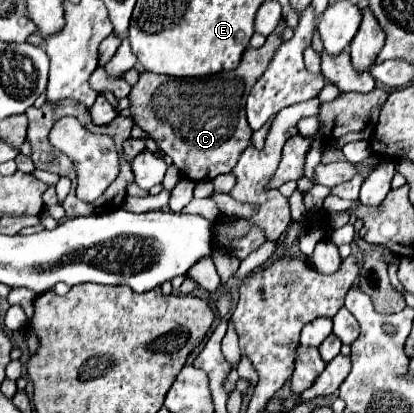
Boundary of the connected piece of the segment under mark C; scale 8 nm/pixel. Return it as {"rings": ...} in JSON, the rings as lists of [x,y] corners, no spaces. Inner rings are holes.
{"rings":[[[282,17],[282,21],[278,23],[276,31],[266,39],[266,43],[264,43],[260,49],[252,49],[252,47],[248,47],[248,49],[244,51],[244,55],[242,55],[240,65],[238,65],[236,69],[232,69],[232,71],[222,71],[222,73],[216,73],[216,75],[200,77],[200,79],[176,79],[176,77],[170,77],[170,75],[156,75],[156,73],[142,73],[142,75],[140,75],[140,81],[138,81],[138,83],[132,87],[132,91],[130,91],[130,101],[132,101],[130,111],[140,111],[140,119],[142,119],[144,123],[148,123],[148,135],[156,141],[156,145],[158,145],[160,151],[164,151],[166,155],[172,157],[172,161],[174,161],[174,165],[180,169],[182,177],[192,179],[192,181],[198,183],[198,181],[212,181],[212,179],[218,177],[220,173],[230,173],[230,171],[236,167],[236,161],[240,159],[242,151],[244,151],[246,147],[252,145],[252,129],[250,129],[250,125],[248,125],[248,121],[246,121],[246,111],[244,111],[246,95],[250,93],[250,89],[252,89],[252,85],[256,83],[256,79],[260,79],[260,77],[264,75],[266,65],[270,65],[270,59],[274,57],[274,51],[276,51],[276,49],[280,47],[280,43],[282,43],[282,31],[284,31],[284,27],[286,27],[286,21],[284,21],[284,17]]]}

